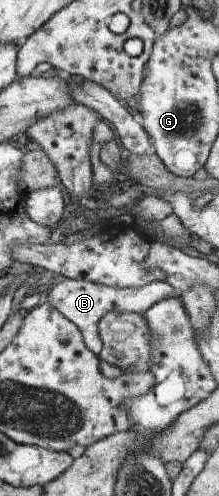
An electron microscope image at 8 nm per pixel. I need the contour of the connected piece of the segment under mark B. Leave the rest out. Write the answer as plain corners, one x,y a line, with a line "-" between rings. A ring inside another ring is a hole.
65,279
54,286
48,295
48,304
51,304
62,316
65,316
72,324
76,325
82,333
85,345
95,355
99,355
103,342
99,337
98,321
108,311
130,311
131,313
145,313
151,306
168,297
181,298
172,285
164,281
152,281
143,287
118,288
93,283
82,279

